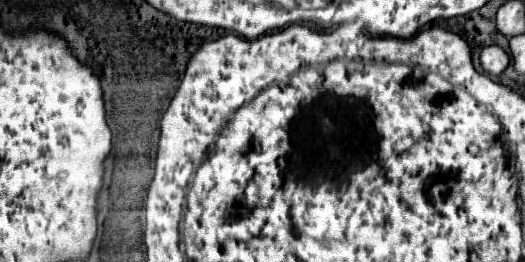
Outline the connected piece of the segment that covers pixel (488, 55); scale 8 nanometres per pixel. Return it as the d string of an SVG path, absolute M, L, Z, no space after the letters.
M489 45L489 47L483 47L483 49L481 49L479 63L481 63L481 67L483 67L485 73L489 73L489 75L499 75L499 73L509 65L509 55L507 55L501 47Z

